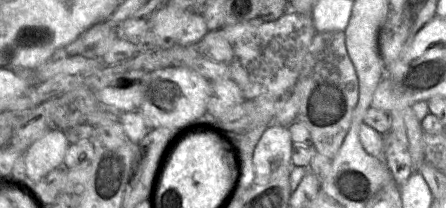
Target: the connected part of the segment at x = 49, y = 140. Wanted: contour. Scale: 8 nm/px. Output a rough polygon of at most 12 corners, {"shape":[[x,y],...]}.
{"shape":[[48,130],[26,150],[27,177],[38,182],[64,163],[70,142]]}

